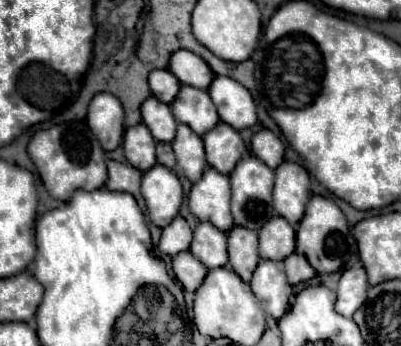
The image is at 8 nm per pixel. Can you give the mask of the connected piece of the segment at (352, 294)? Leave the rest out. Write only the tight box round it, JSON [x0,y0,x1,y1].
[336,266,368,318]

